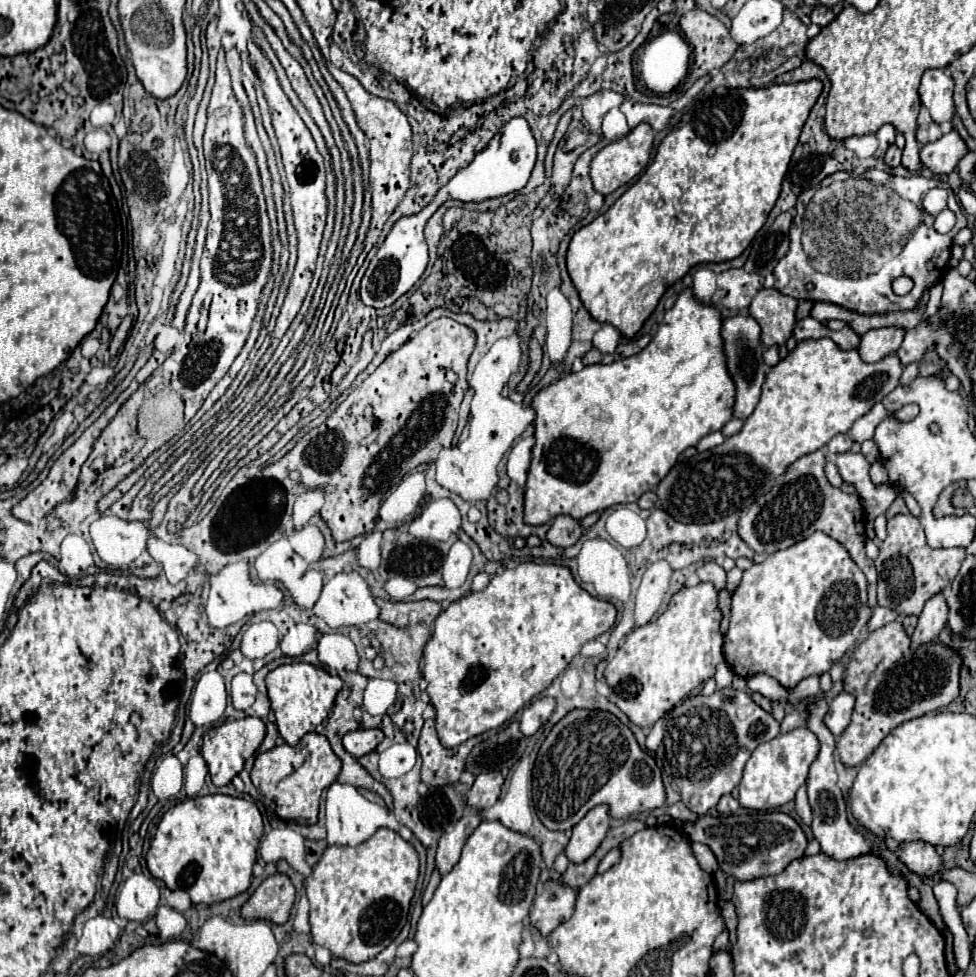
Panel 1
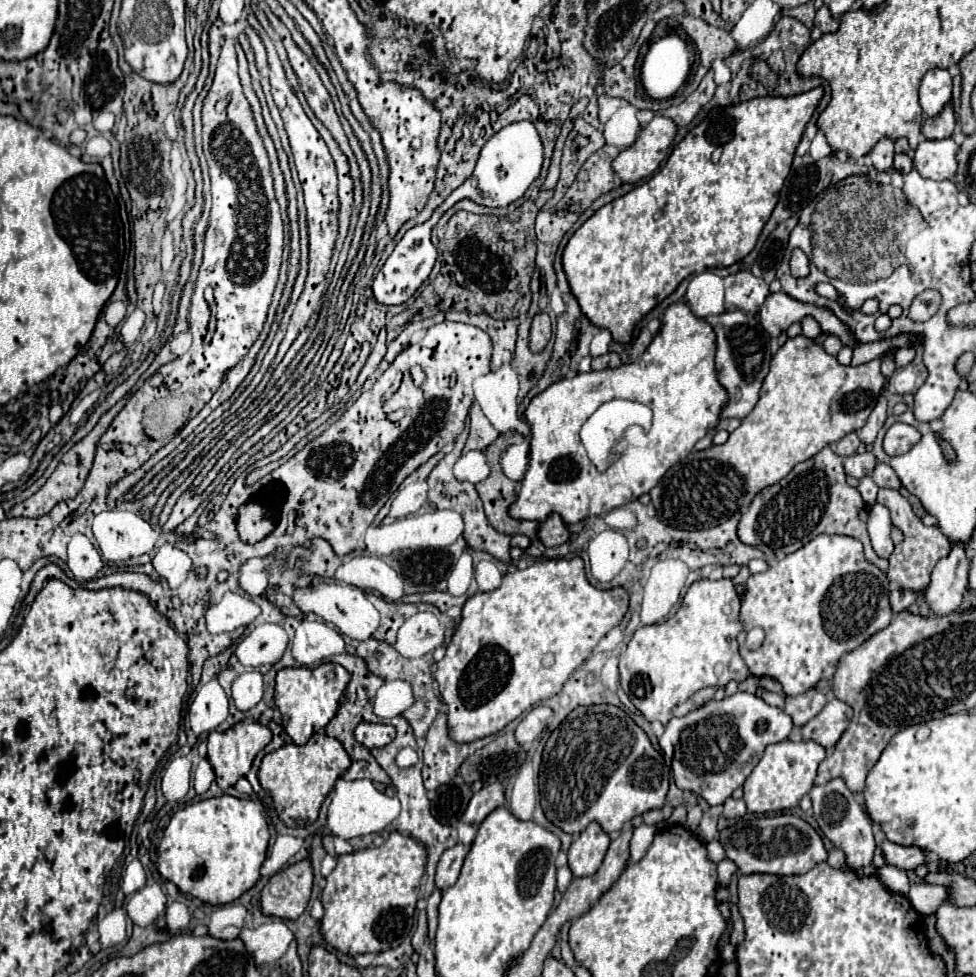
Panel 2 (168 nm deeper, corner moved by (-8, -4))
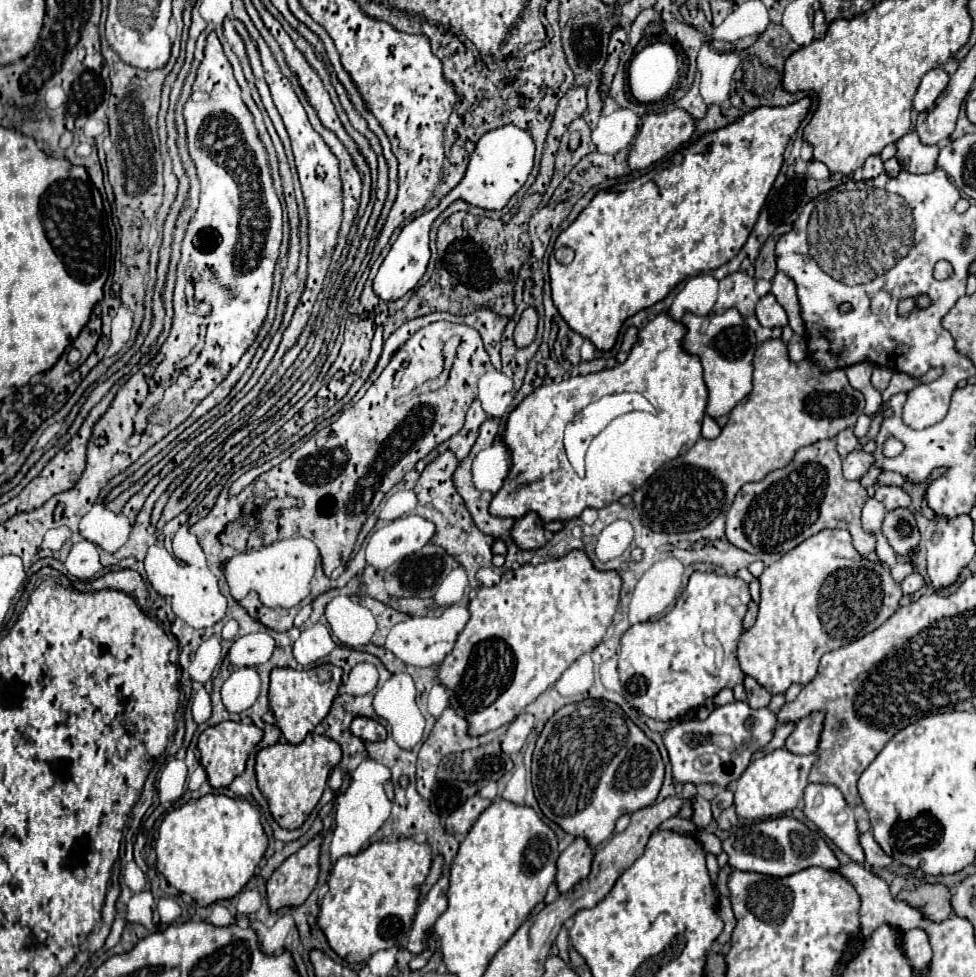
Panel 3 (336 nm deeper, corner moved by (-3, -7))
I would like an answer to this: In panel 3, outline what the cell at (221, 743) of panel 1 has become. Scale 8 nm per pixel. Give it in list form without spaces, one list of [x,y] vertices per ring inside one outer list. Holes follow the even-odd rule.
[[[241,720],[241,722],[221,722],[217,726],[209,726],[201,736],[199,736],[199,752],[201,752],[201,764],[207,772],[207,778],[211,782],[213,788],[223,788],[229,786],[239,774],[243,774],[245,770],[245,762],[251,754],[251,750],[261,742],[263,738],[263,730],[257,728],[253,722],[249,720]]]

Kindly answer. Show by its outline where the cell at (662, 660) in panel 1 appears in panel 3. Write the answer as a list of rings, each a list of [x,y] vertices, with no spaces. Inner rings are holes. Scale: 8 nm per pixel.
[[[693,572],[689,584],[679,596],[675,608],[659,620],[649,620],[633,624],[621,638],[619,650],[619,674],[625,700],[635,706],[641,714],[653,720],[671,720],[683,718],[689,710],[701,708],[705,700],[717,694],[723,688],[733,688],[741,684],[745,674],[737,660],[737,642],[743,632],[743,616],[751,600],[749,584],[737,576],[719,576],[715,572]]]

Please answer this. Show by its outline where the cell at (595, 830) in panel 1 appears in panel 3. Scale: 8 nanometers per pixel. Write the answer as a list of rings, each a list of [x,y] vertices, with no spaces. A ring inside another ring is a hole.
[[[575,838],[559,856],[557,860],[557,892],[565,894],[571,890],[577,882],[581,882],[585,876],[589,876],[593,860],[593,850],[583,838]]]

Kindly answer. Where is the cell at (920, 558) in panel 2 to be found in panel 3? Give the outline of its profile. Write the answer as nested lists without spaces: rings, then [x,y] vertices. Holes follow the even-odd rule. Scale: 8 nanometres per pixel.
[[[877,484],[873,498],[879,500],[879,502],[883,502],[887,510],[889,508],[899,508],[899,506],[907,508],[911,504],[911,498],[909,498],[909,494],[903,488],[899,488],[899,486],[887,486],[887,484]]]

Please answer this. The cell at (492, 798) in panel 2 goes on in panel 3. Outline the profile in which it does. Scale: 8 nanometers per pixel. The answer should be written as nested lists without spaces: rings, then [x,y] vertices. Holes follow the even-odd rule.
[[[475,794],[473,798],[469,798],[463,806],[459,806],[455,812],[451,812],[445,820],[445,828],[449,834],[467,834],[469,828],[477,822],[479,814],[491,804],[491,800],[481,798],[479,794]]]

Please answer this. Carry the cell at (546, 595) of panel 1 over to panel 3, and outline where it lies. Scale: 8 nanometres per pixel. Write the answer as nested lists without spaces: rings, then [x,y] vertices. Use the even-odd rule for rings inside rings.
[[[571,550],[561,558],[537,566],[523,564],[517,570],[507,570],[499,584],[481,586],[469,602],[471,618],[465,630],[457,636],[455,648],[437,670],[437,678],[449,688],[451,708],[469,720],[469,736],[481,736],[513,722],[517,714],[551,688],[579,656],[591,652],[613,624],[613,616],[619,608],[619,592],[619,572],[597,570],[583,550]]]

